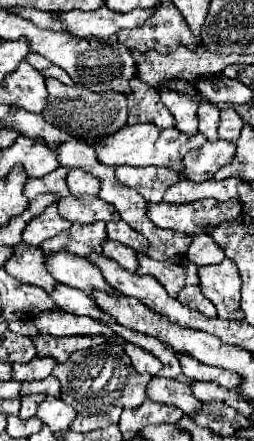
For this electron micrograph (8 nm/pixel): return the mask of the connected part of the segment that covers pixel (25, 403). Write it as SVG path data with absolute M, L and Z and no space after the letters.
M30 394L30 396L24 396L22 398L22 408L20 408L20 418L22 420L28 420L28 418L32 418L34 414L36 414L36 410L38 410L38 406L40 406L40 402L44 400L44 396L42 394Z

